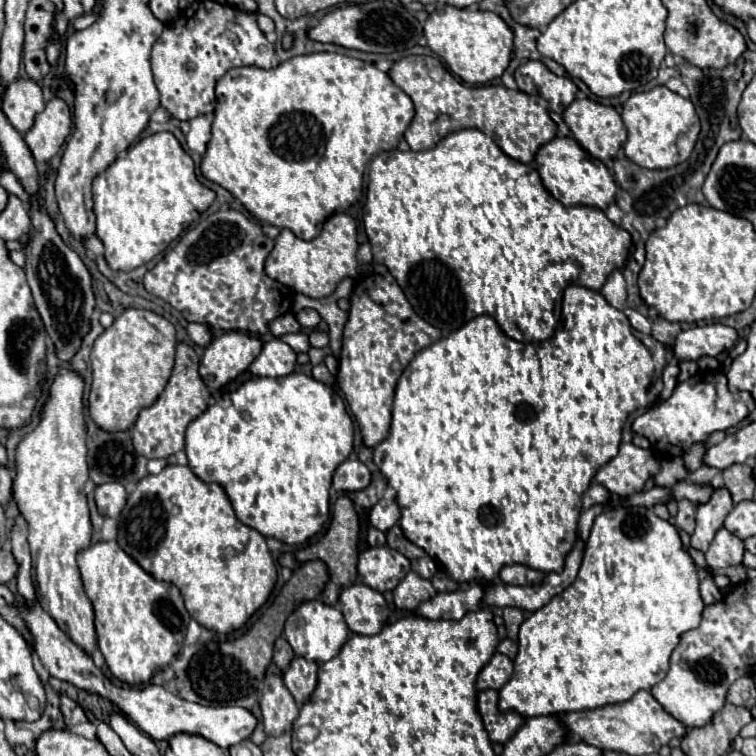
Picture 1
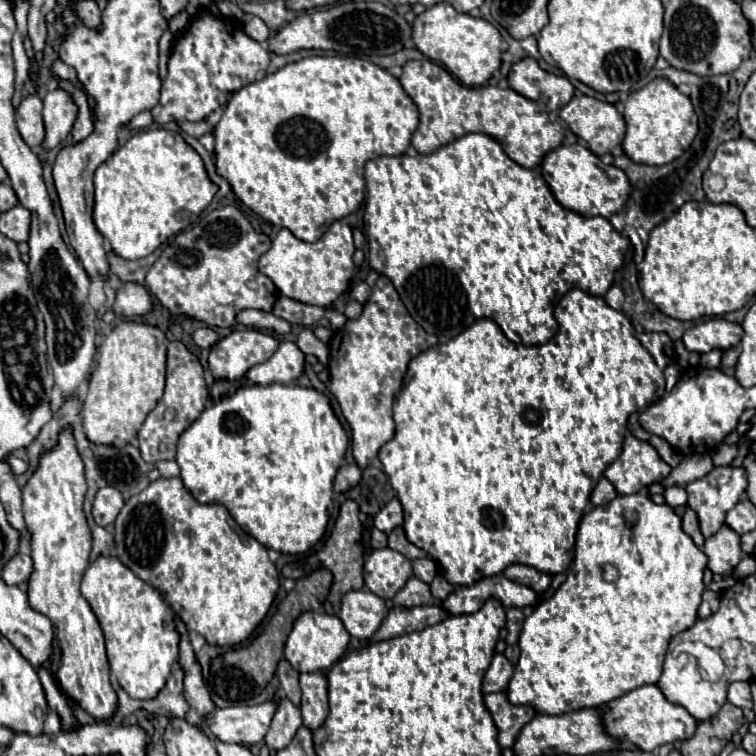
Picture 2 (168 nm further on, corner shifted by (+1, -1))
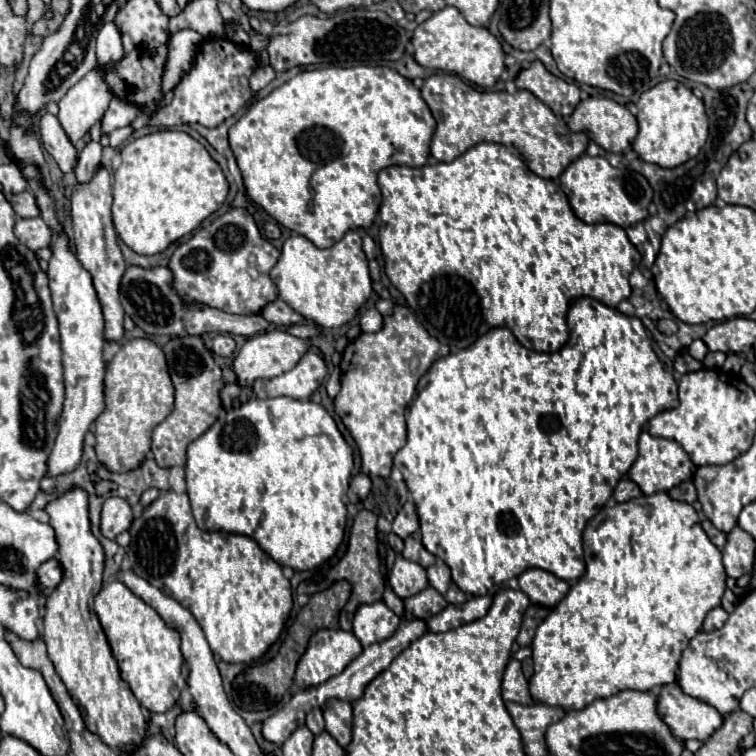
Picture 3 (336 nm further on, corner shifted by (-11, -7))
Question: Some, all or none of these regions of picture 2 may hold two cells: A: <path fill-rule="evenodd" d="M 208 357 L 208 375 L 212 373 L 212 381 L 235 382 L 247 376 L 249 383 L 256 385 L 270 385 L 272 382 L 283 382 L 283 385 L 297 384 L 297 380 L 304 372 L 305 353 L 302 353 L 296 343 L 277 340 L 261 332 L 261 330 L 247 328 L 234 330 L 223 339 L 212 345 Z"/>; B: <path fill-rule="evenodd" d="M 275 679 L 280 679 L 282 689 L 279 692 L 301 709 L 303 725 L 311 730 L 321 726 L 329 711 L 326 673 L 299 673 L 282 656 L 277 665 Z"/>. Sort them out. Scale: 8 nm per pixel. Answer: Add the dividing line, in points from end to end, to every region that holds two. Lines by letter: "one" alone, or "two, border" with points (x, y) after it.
A: two, border (279, 342), (268, 358), (254, 364), (246, 374)
B: two, border (299, 673), (300, 690), (299, 706)

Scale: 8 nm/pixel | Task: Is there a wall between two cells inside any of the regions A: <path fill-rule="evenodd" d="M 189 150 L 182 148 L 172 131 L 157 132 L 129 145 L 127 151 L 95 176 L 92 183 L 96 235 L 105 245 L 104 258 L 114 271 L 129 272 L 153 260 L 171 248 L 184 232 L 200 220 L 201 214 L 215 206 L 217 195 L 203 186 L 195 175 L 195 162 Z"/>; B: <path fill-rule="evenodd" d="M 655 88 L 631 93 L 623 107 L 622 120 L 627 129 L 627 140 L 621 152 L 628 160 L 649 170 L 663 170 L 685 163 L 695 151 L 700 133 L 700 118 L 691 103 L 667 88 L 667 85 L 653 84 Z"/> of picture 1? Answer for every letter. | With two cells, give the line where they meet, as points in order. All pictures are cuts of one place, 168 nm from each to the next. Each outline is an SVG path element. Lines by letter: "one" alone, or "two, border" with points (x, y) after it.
A: one
B: one

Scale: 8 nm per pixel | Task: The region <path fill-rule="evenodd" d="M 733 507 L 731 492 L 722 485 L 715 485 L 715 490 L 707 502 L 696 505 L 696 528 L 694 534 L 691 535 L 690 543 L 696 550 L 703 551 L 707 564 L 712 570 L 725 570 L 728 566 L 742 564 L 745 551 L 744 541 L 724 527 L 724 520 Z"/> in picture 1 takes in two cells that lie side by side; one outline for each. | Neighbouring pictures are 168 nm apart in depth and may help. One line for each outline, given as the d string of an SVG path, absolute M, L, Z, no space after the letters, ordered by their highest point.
M715 485L707 502L696 505L696 528L690 538L696 550L704 553L709 548L716 532L724 527L724 520L733 507L731 492L722 485Z
M721 527L704 554L712 570L725 570L728 566L742 564L744 551L744 541Z

